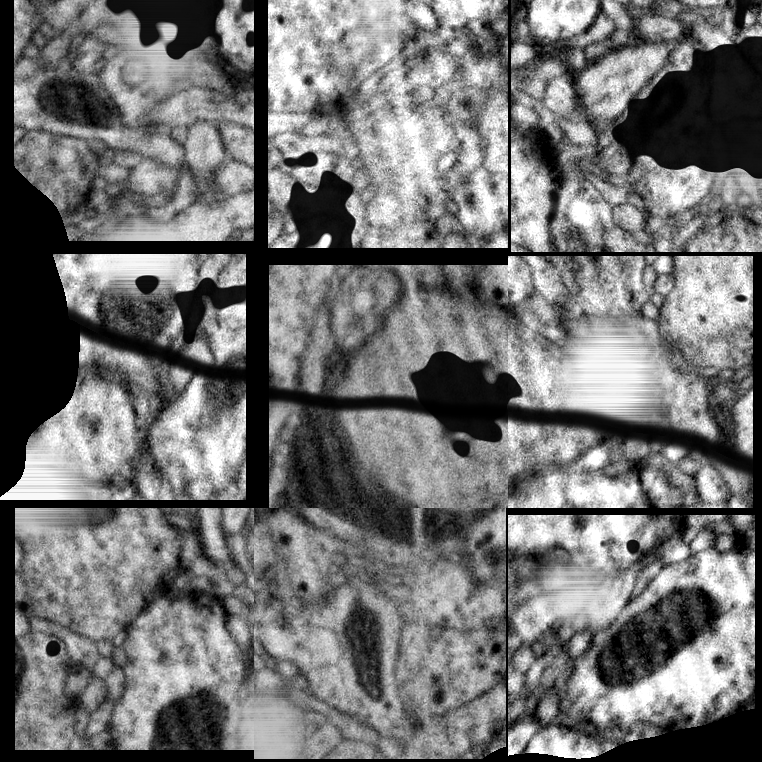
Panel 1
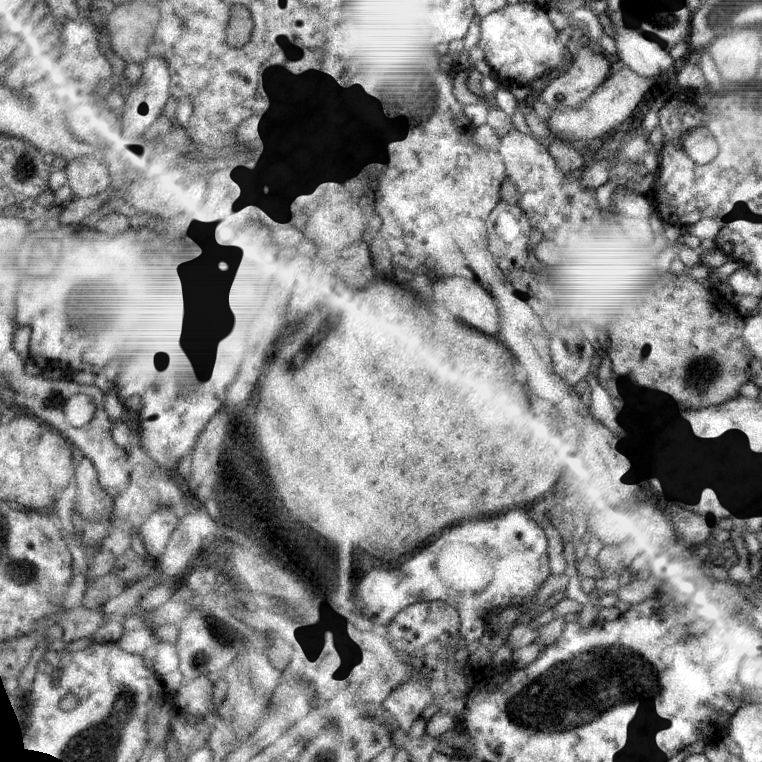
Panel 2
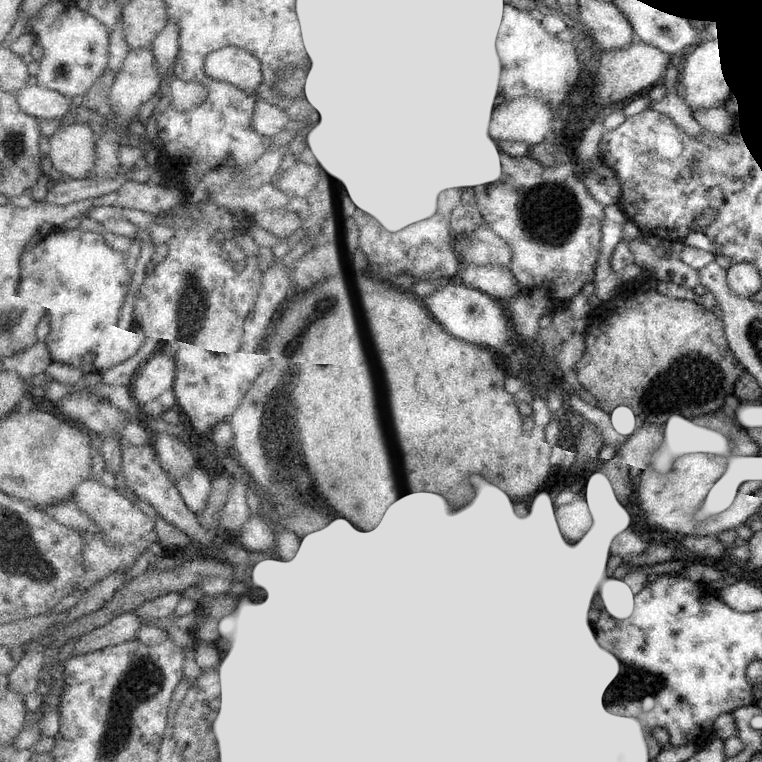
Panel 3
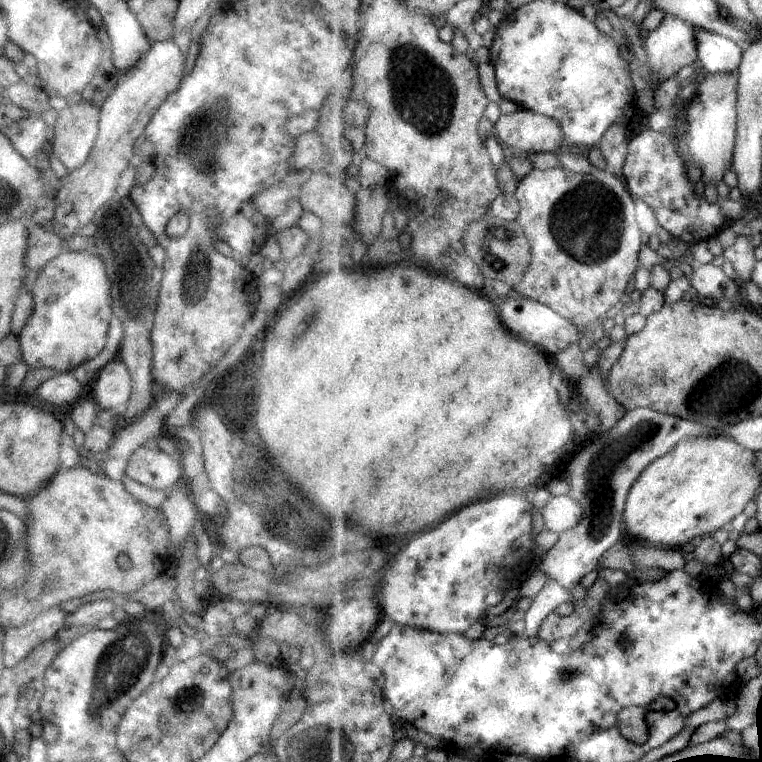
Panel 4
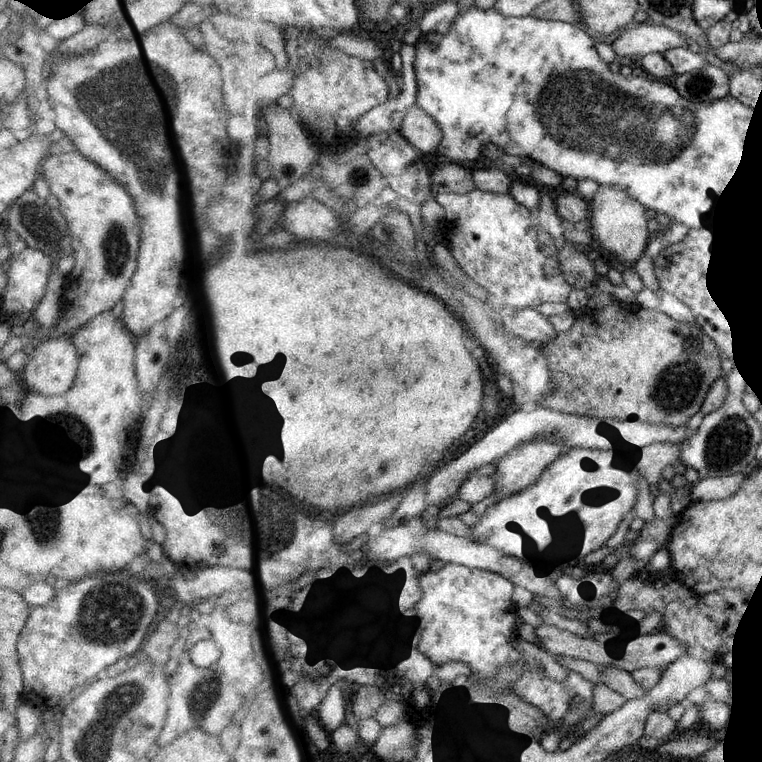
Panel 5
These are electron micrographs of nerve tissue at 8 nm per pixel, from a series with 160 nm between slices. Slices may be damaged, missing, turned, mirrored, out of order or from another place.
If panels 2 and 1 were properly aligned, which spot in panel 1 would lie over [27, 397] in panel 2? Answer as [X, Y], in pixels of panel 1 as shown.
[87, 349]

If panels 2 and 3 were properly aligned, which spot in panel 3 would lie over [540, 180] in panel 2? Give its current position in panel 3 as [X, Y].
[507, 184]

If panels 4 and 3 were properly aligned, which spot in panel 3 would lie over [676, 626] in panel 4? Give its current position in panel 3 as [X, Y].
[678, 632]

